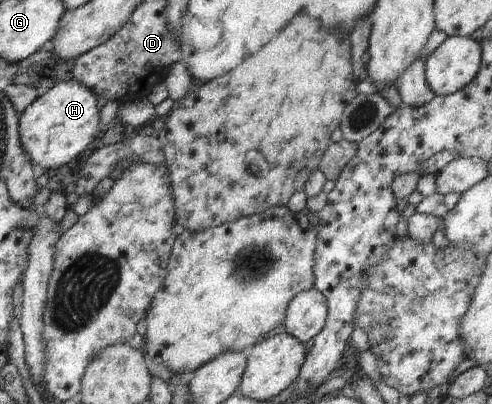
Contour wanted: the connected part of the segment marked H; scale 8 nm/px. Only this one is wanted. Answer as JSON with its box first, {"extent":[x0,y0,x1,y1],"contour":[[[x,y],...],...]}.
{"extent":[19,80,99,173],"contour":[[[75,80],[62,81],[49,89],[43,96],[30,104],[19,116],[19,138],[22,149],[29,155],[33,164],[43,166],[50,173],[71,162],[78,160],[80,153],[87,149],[87,145],[93,141],[98,134],[99,108],[97,108],[97,96],[85,85]]]}

